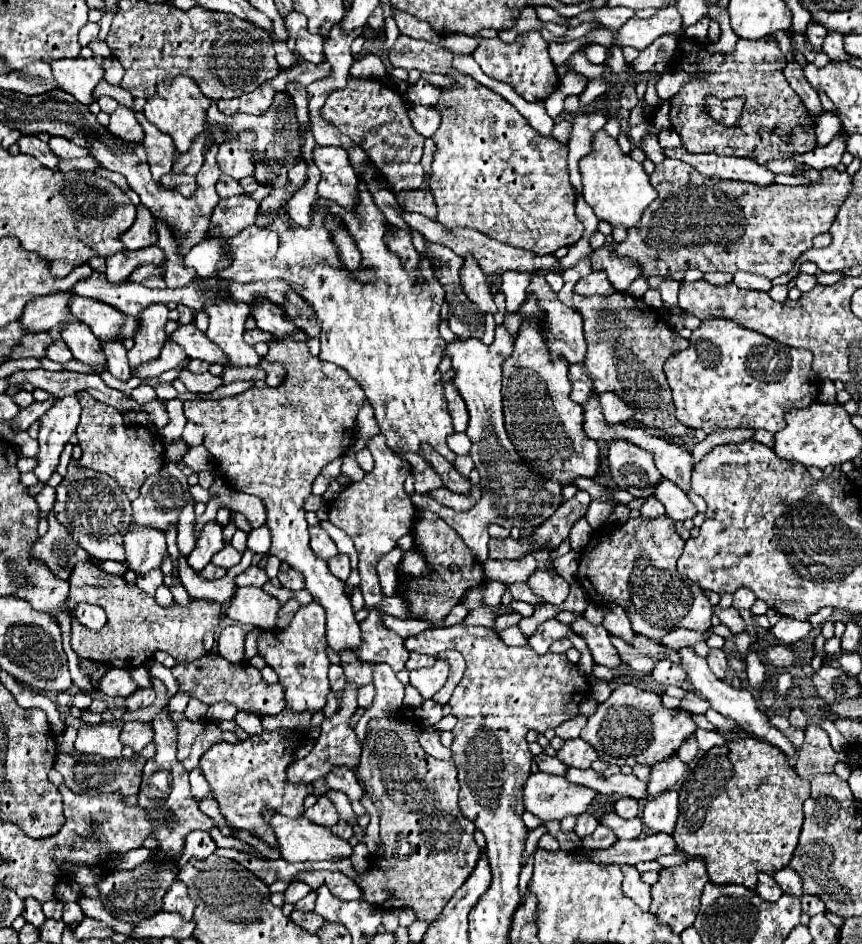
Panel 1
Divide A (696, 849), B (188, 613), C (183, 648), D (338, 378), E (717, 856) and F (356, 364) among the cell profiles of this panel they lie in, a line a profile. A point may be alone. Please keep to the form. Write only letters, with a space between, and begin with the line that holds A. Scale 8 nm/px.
A E
B C
D
F

